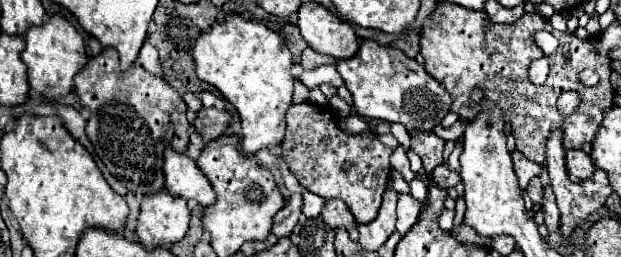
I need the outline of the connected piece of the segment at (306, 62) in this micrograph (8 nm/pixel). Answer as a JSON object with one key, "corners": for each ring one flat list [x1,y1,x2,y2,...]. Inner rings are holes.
{"corners":[[306,48,306,50,302,52,302,56,300,56,300,66,302,66,304,70,314,70,314,68,318,68,318,66,322,66,322,64,332,64,332,62,334,62,332,56,322,56,322,54,314,52,312,48]]}

